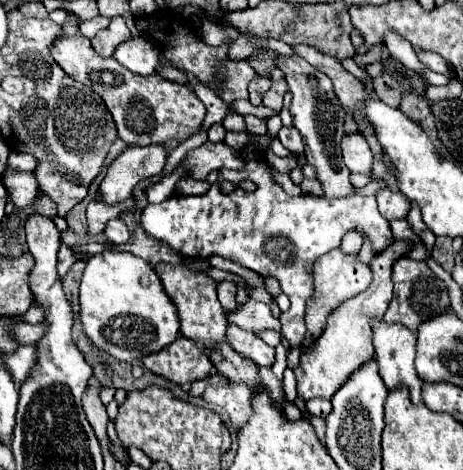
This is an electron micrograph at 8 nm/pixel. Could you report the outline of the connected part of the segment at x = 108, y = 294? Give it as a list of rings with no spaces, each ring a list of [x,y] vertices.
[[[103,252],[87,260],[79,284],[79,320],[85,336],[119,362],[139,362],[175,342],[179,318],[151,264],[131,252]]]

